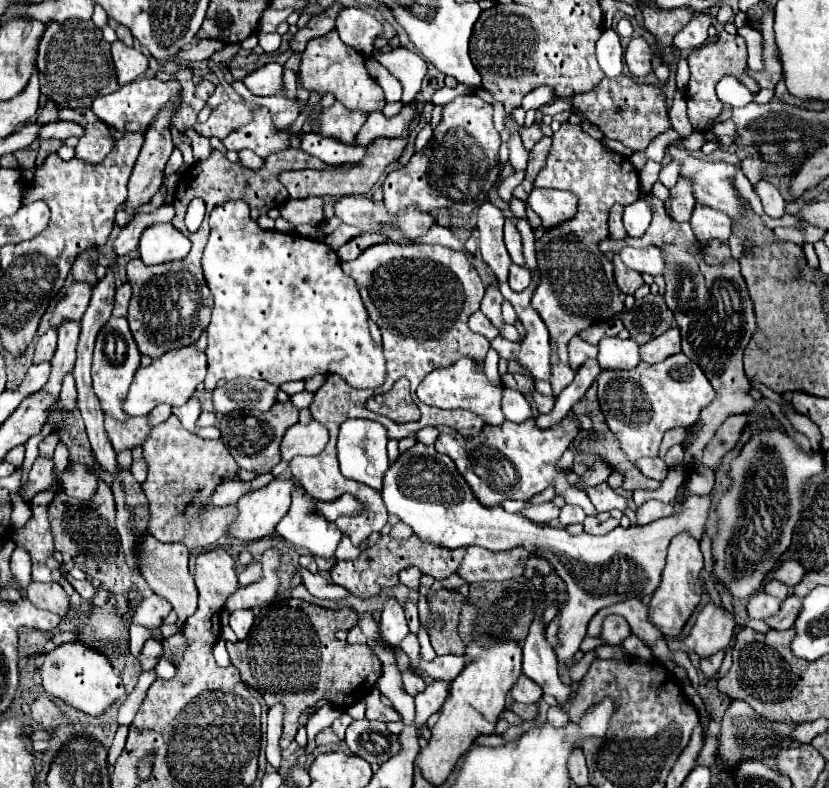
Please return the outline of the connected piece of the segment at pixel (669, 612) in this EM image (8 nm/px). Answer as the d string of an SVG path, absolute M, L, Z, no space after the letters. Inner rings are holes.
M678 534L668 548L662 582L648 604L650 606L650 622L654 622L654 626L658 626L664 636L680 636L686 620L690 618L694 608L700 604L700 596L702 596L700 570L702 568L704 568L704 560L702 560L700 544L694 538L690 538L688 534Z

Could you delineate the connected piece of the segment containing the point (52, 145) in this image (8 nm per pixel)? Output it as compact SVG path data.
M40 140L40 150L38 150L38 158L36 158L36 166L42 166L44 158L48 154L54 154L64 142L62 140Z

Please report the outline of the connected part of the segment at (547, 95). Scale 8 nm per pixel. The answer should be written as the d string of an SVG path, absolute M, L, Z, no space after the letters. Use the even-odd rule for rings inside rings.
M536 88L536 90L532 90L530 94L524 96L522 108L524 108L524 110L530 110L530 108L536 110L536 108L540 108L540 106L552 102L552 100L554 100L554 94L552 94L550 88Z

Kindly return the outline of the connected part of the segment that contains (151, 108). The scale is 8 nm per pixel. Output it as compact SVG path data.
M144 76L144 78L138 78L138 80L118 88L112 94L94 98L92 110L104 124L108 124L114 130L144 134L144 130L150 128L150 124L154 122L158 112L162 108L166 108L170 102L182 104L182 86L180 86L180 82L162 82L158 78L146 78Z

